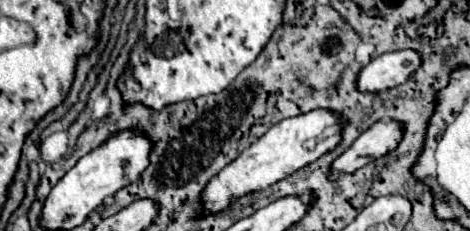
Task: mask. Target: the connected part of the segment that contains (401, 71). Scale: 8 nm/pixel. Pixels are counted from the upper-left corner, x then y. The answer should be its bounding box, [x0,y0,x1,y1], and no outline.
[357,50,421,92]

